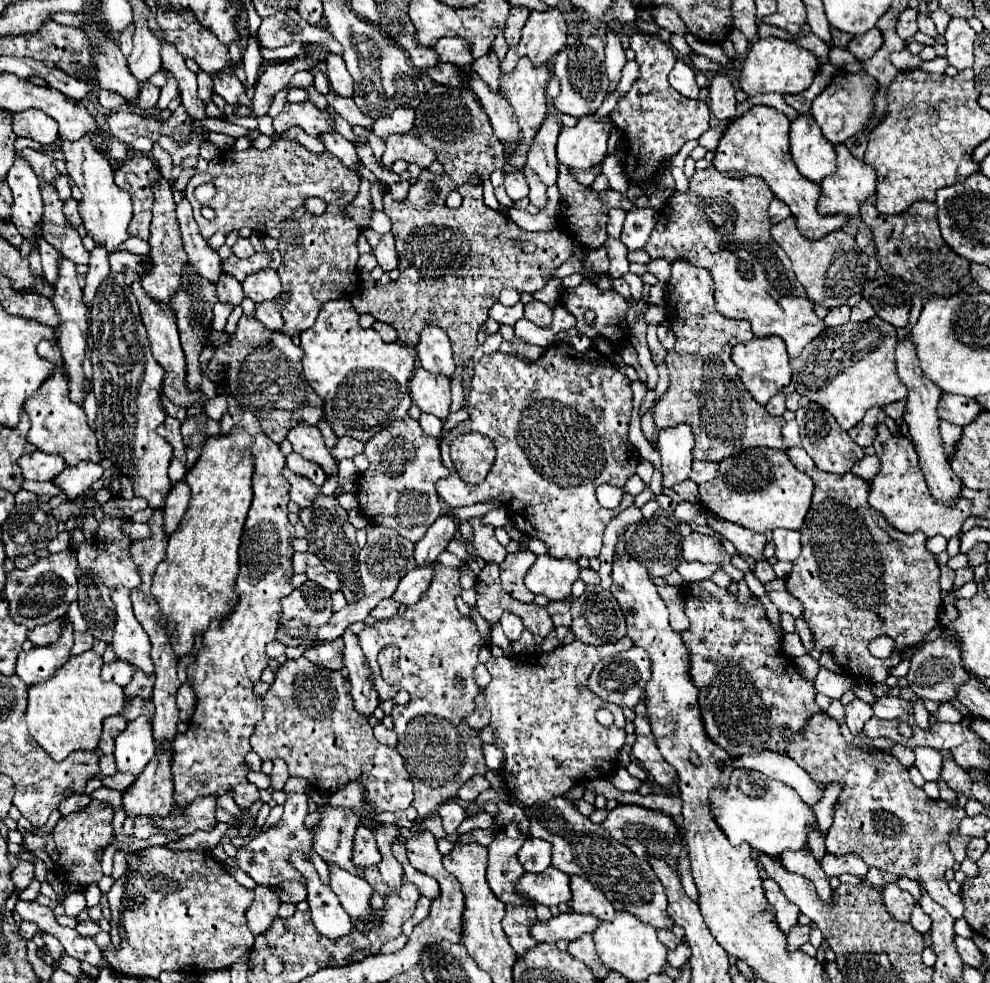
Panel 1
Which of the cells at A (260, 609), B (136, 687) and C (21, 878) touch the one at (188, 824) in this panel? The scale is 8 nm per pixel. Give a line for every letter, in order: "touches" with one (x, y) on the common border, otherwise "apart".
A: touches (197, 797)
B: apart
C: apart

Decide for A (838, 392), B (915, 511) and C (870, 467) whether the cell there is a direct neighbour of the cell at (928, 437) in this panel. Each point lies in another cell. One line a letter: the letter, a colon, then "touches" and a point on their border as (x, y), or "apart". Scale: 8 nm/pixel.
A: touches (898, 372)
B: touches (924, 475)
C: apart

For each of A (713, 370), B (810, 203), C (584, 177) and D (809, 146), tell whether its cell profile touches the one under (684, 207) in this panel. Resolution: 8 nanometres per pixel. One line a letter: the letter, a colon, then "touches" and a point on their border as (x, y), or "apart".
A: touches (714, 292)
B: touches (746, 175)
C: apart
D: apart

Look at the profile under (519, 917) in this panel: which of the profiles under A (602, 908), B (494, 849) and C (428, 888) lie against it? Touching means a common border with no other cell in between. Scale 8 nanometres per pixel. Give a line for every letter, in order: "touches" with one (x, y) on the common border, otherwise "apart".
A: apart
B: touches (519, 905)
C: apart

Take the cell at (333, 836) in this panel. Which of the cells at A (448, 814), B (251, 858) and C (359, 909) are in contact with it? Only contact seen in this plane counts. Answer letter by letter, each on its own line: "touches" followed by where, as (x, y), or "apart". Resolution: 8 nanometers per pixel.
A: apart
B: touches (313, 839)
C: touches (346, 870)

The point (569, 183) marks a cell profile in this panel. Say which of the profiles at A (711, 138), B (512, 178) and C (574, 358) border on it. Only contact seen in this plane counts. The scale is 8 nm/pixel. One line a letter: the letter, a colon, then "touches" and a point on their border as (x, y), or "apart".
A: apart
B: apart
C: apart

